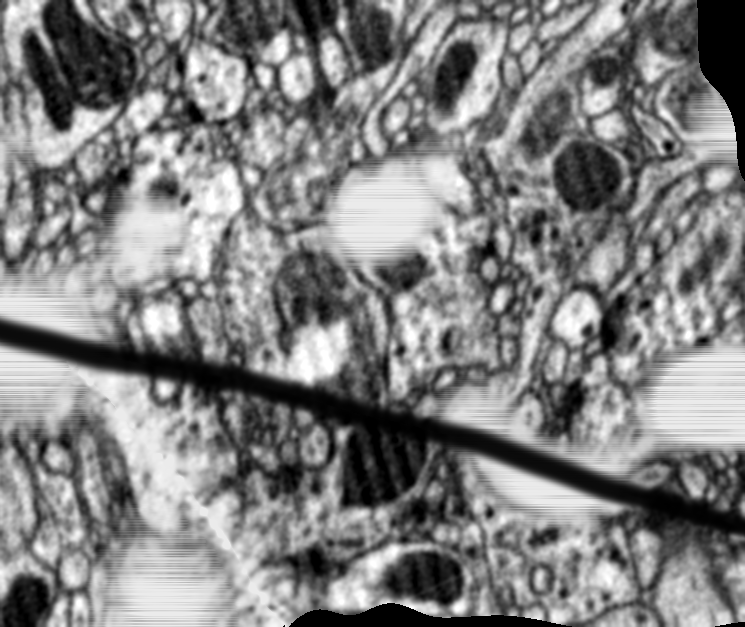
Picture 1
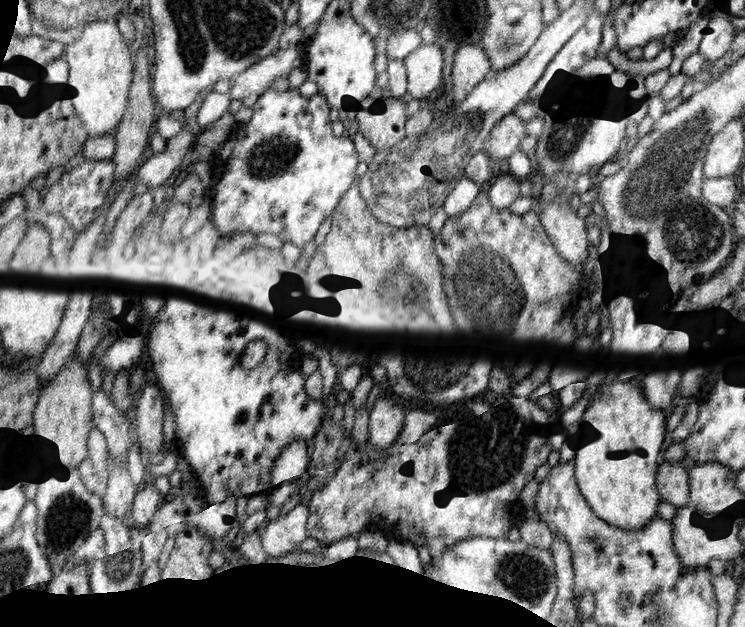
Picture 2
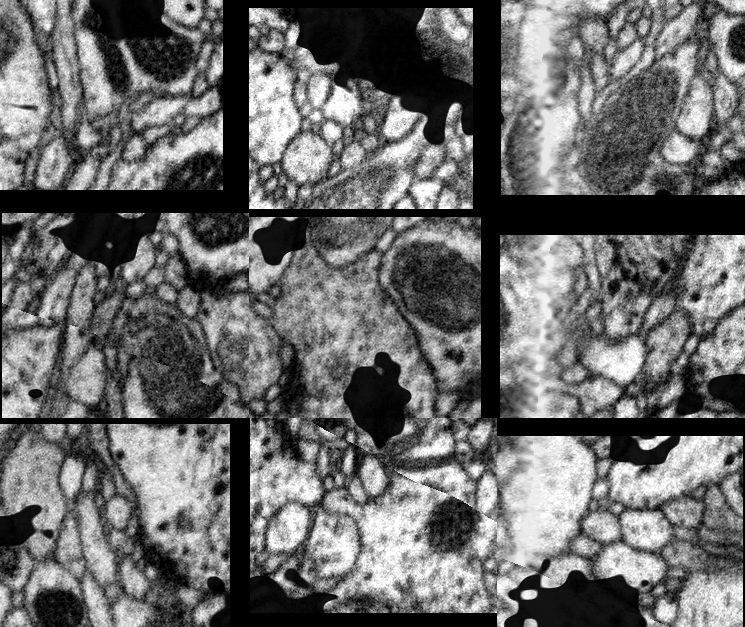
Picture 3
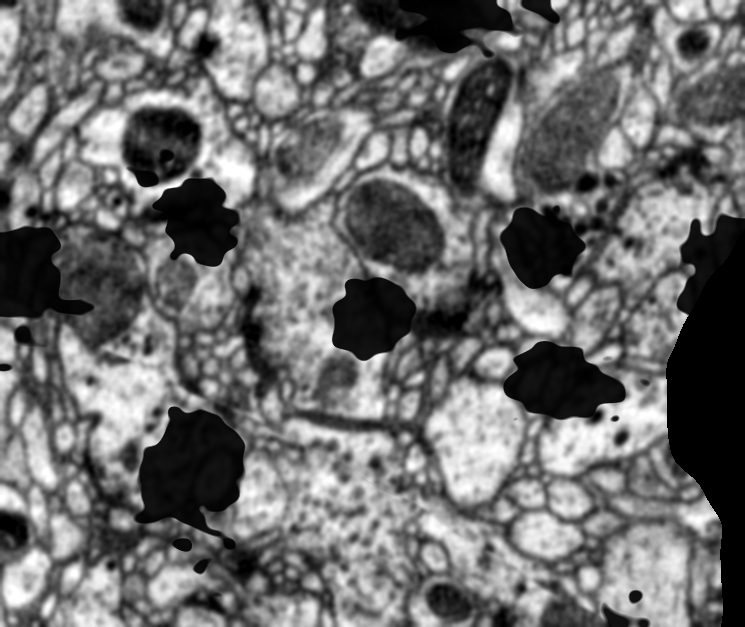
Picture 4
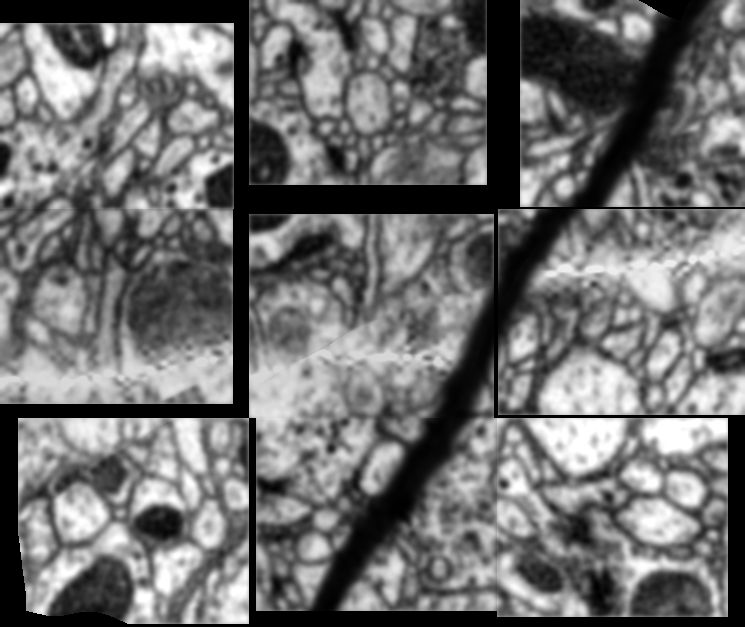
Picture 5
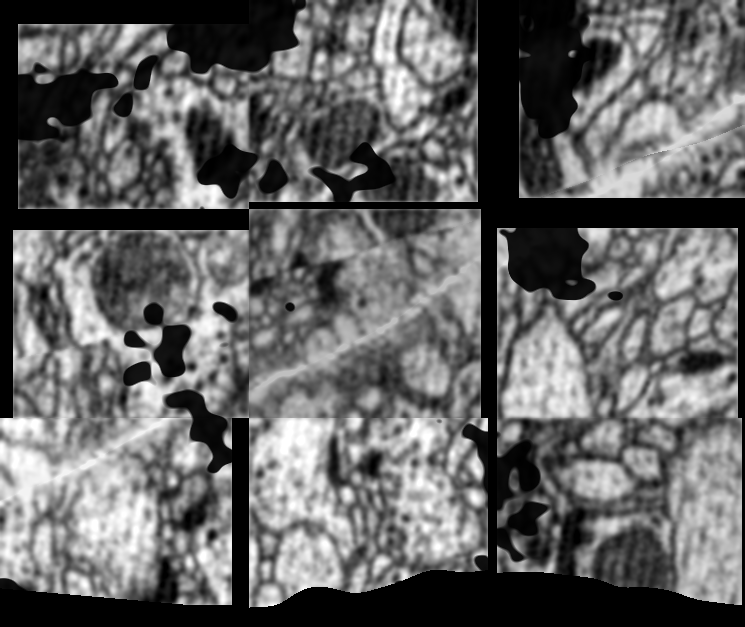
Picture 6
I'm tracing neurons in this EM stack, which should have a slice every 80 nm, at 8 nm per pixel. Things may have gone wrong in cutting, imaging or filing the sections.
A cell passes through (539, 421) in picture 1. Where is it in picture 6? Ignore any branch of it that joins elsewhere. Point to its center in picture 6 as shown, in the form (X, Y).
(636, 338)

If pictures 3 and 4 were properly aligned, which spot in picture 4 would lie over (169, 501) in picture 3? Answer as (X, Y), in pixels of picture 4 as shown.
(119, 434)

